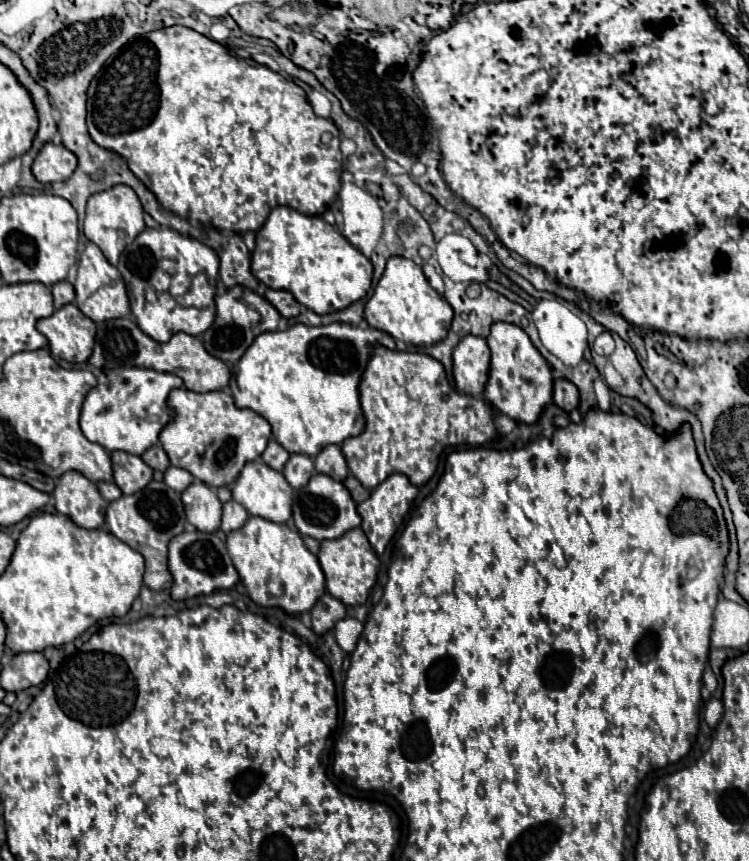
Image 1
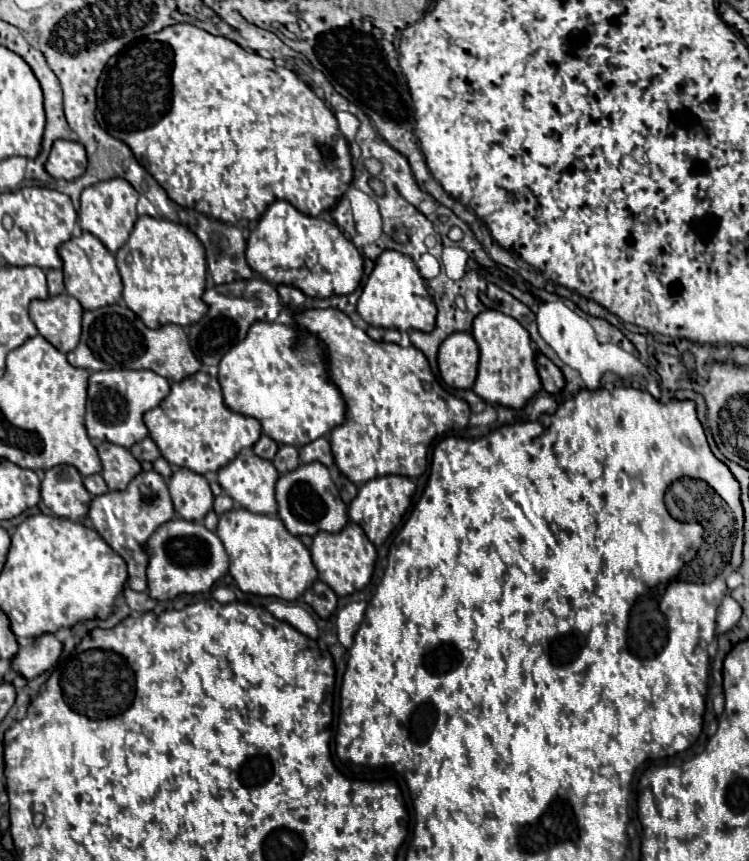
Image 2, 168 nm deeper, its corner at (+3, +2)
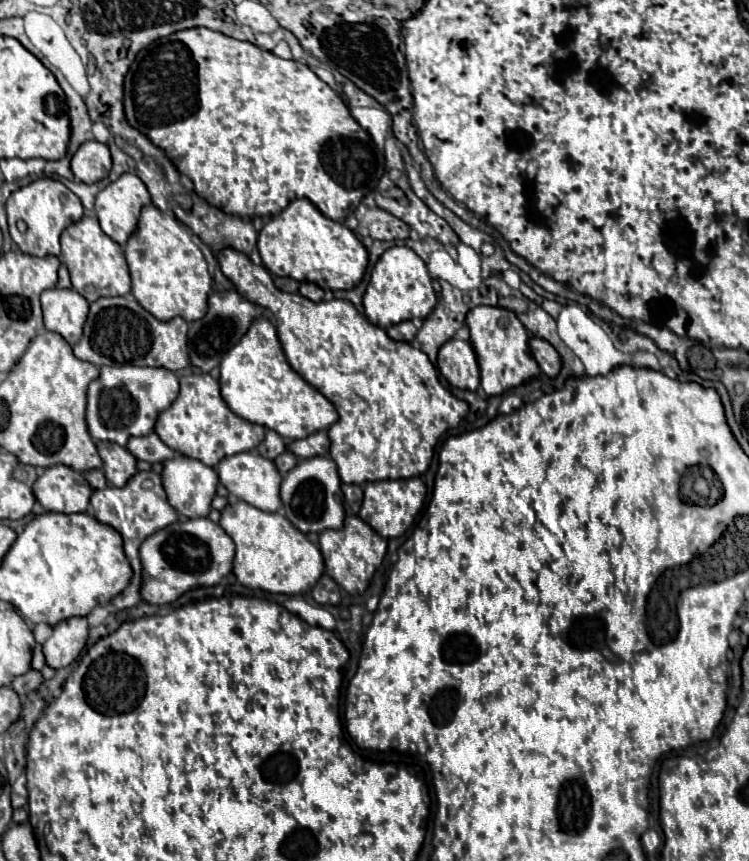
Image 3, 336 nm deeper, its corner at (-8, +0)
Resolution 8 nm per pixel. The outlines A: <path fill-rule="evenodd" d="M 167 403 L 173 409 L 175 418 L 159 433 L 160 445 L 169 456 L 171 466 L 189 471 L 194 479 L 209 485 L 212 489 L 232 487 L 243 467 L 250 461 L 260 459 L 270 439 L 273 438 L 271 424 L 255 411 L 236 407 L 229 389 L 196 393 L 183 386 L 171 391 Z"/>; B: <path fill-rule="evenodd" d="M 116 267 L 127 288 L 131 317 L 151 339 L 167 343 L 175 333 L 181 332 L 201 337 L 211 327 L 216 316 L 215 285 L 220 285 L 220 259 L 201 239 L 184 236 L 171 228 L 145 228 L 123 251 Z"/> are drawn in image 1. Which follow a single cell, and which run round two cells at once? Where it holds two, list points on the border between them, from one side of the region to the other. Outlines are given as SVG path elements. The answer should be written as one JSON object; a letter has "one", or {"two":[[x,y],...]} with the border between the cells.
{"A":"one","B":"one"}

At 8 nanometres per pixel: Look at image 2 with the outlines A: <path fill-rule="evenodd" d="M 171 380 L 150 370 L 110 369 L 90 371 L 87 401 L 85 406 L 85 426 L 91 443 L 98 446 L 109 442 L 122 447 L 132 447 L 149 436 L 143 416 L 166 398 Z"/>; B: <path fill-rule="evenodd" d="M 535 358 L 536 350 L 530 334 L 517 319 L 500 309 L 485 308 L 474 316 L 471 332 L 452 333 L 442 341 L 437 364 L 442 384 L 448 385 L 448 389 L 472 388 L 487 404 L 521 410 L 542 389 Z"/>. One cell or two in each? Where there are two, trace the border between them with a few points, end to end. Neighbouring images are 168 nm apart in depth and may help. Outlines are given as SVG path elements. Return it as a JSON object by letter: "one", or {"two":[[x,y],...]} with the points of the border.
{"A":"one","B":{"two":[[471,332],[478,349],[477,372],[471,387]]}}

